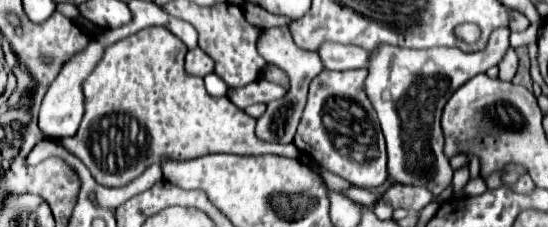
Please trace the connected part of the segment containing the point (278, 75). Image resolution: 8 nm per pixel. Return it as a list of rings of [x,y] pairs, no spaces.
[[[266,64],[266,66],[264,66],[264,70],[262,70],[262,78],[264,78],[264,80],[270,80],[270,82],[280,84],[282,88],[286,88],[286,92],[288,92],[288,88],[290,88],[288,74],[286,74],[282,68],[274,66],[274,64]]]

